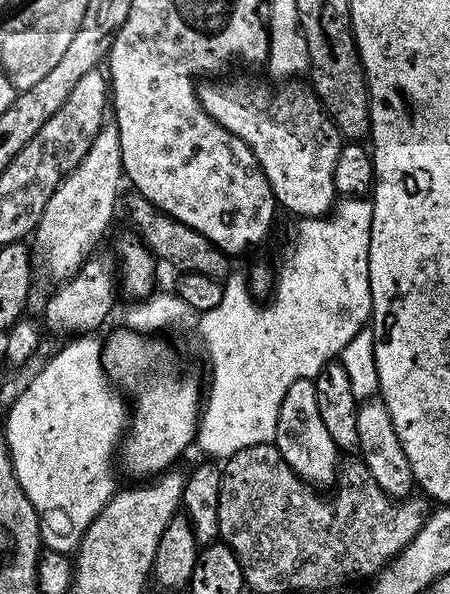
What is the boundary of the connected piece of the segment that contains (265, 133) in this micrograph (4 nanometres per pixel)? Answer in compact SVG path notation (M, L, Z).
M208 81L197 88L196 97L206 115L213 117L226 131L241 137L246 147L254 151L254 159L258 159L281 210L289 209L297 213L295 216L300 219L318 218L331 213L338 197L334 187L334 163L338 163L342 138L311 88L307 84L296 84L300 83L281 84L284 86L268 97L264 89L251 89L248 85L219 85L216 81Z

